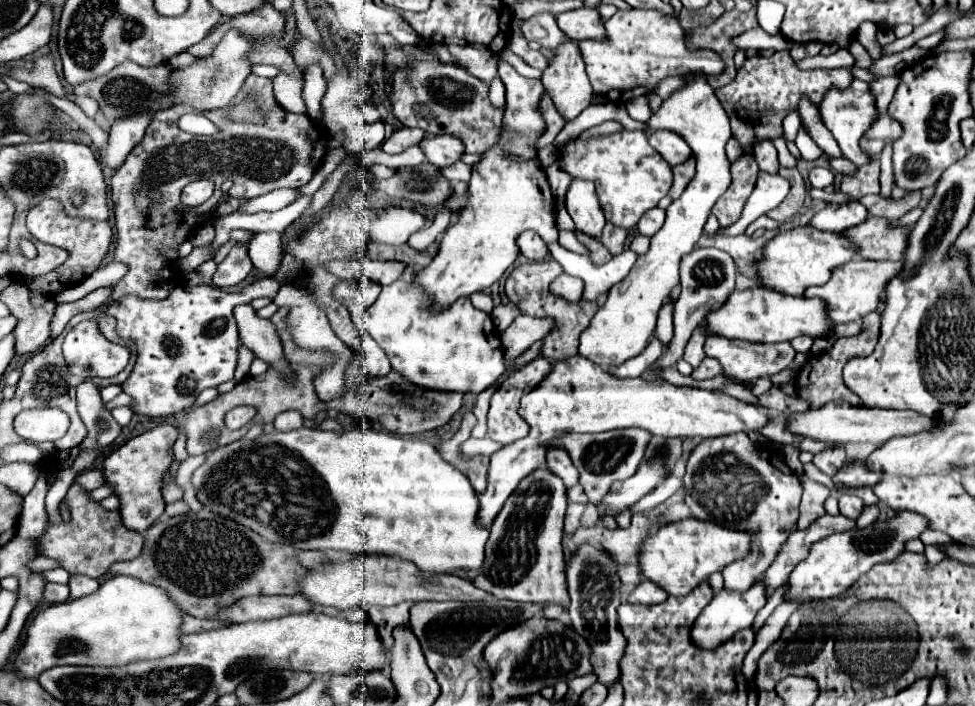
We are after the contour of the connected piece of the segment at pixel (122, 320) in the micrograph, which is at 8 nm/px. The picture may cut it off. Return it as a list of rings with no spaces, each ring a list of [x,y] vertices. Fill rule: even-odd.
[[[261,278],[235,294],[223,292],[223,289],[209,284],[199,284],[199,286],[179,286],[165,300],[143,300],[135,294],[127,294],[121,300],[109,304],[103,310],[103,314],[113,316],[117,320],[117,334],[121,338],[129,338],[137,344],[137,364],[123,384],[123,392],[133,396],[135,400],[131,410],[135,414],[151,418],[165,418],[191,406],[205,388],[215,388],[221,382],[233,380],[233,372],[237,366],[237,350],[241,346],[233,318],[233,308],[237,304],[249,304],[253,296],[275,298],[277,290],[279,284],[273,278]]]

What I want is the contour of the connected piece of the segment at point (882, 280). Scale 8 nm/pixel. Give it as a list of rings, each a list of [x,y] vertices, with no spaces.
[[[853,260],[841,270],[833,270],[833,278],[829,278],[827,284],[823,286],[809,286],[803,296],[807,298],[821,298],[829,306],[829,318],[833,322],[849,322],[849,320],[859,320],[861,316],[869,314],[871,310],[877,308],[879,298],[885,290],[885,284],[889,278],[893,278],[901,270],[901,262],[871,262],[871,260]]]

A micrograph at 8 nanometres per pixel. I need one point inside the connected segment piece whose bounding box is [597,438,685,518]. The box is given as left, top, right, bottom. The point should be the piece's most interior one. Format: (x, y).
(654, 469)

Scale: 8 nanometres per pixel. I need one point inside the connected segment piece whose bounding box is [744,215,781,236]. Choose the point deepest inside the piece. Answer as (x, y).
(764, 222)

